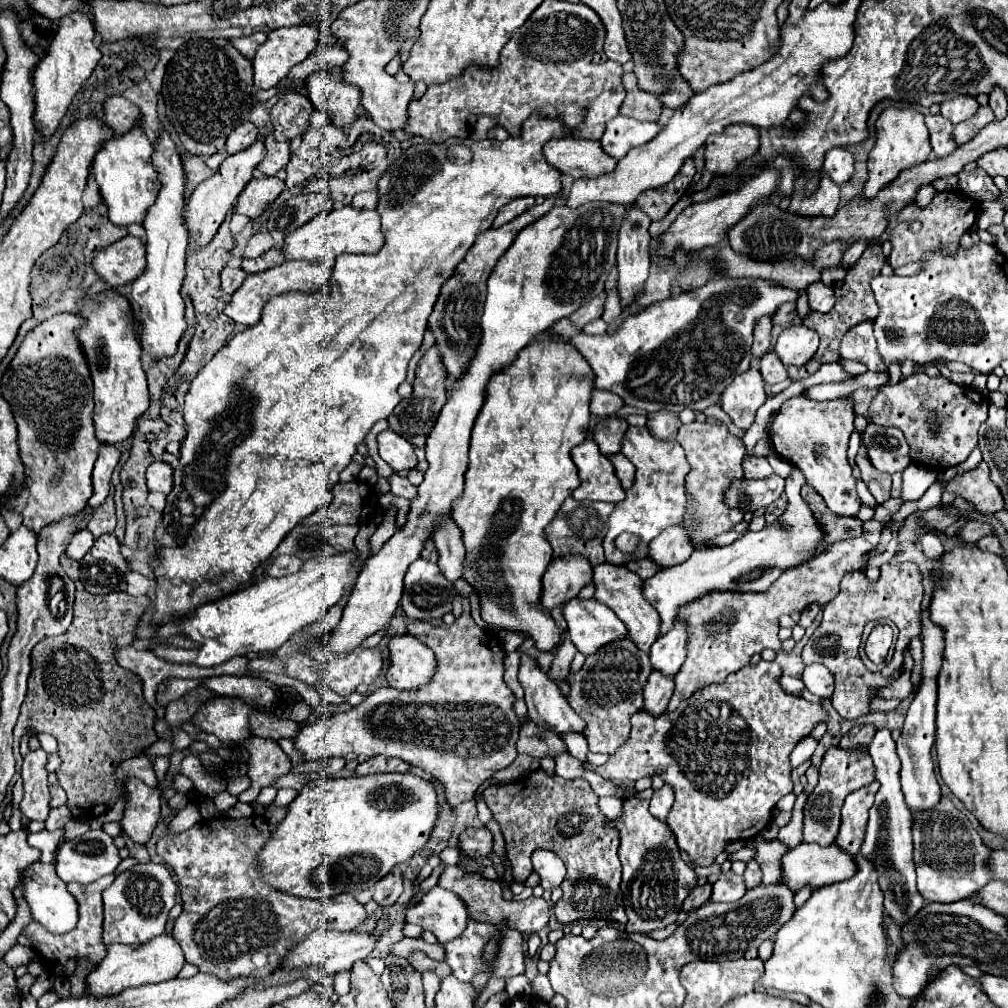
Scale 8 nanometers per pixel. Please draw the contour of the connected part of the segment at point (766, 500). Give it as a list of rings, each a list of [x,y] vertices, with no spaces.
[[[770,475],[768,479],[748,481],[736,479],[724,495],[724,501],[730,509],[740,509],[744,513],[758,513],[760,509],[774,503],[784,491],[784,479]]]

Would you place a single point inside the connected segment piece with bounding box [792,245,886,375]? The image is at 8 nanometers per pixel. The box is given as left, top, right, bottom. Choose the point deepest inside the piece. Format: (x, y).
(855, 302)

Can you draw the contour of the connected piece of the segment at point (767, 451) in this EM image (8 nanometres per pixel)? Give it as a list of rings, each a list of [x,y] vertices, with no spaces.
[[[768,438],[760,439],[753,450],[754,457],[767,457],[774,452],[774,448]]]

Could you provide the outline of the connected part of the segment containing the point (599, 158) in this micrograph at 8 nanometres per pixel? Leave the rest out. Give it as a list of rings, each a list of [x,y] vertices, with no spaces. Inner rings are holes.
[[[576,137],[548,141],[544,145],[544,157],[572,179],[596,179],[616,167],[616,159],[604,153],[600,141]]]

